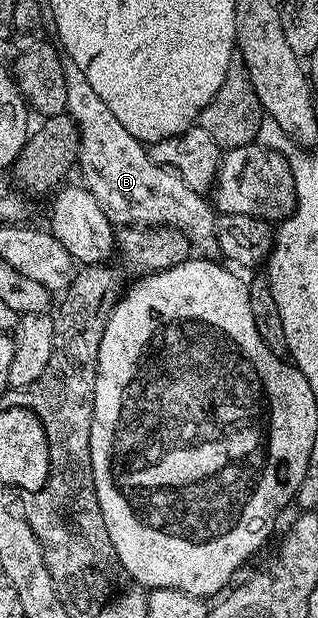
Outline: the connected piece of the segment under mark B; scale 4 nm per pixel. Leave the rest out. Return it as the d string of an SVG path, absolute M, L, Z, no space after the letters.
M65 59L67 115L80 131L78 173L83 187L94 194L98 206L114 226L167 226L177 228L192 243L193 249L205 257L219 253L216 238L218 216L213 205L201 193L195 192L172 168L154 162L149 149L114 114L110 106L98 98L94 86L78 70L78 62Z

